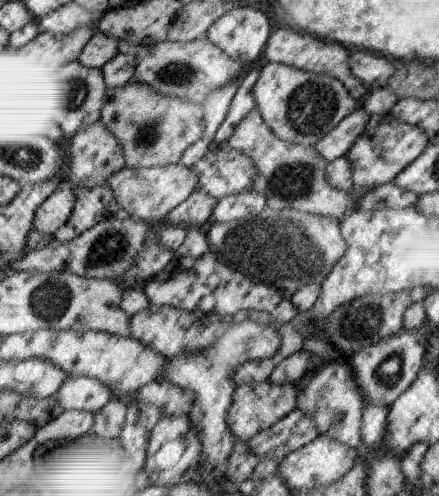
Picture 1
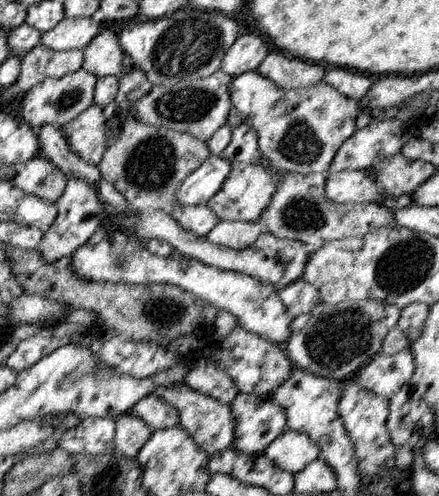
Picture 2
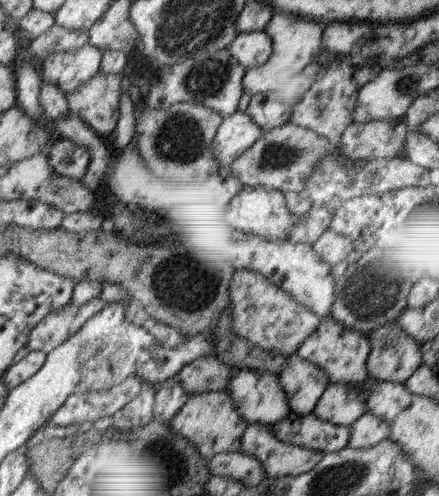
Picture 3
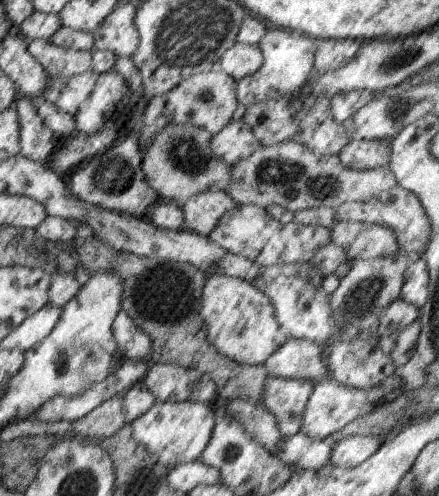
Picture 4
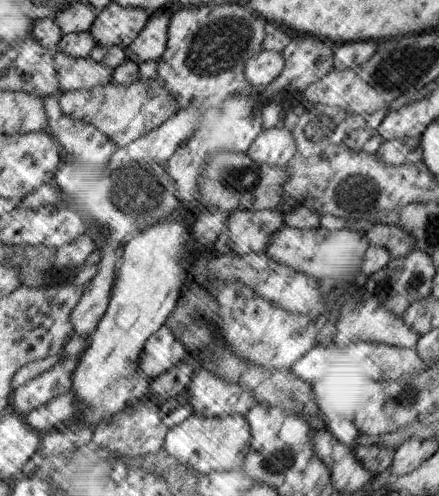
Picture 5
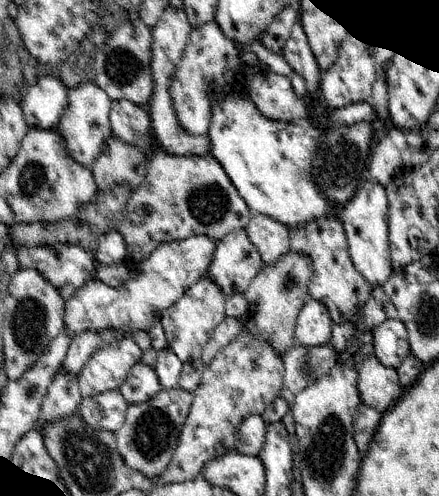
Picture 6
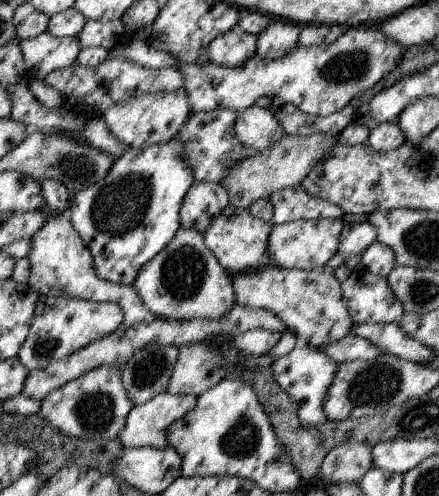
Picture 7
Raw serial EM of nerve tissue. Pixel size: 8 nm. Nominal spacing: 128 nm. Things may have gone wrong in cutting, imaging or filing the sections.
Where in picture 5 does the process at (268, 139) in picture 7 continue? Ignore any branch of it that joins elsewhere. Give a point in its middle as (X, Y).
(276, 147)

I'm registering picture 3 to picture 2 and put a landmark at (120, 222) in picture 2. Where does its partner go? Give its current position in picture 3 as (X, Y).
(141, 196)

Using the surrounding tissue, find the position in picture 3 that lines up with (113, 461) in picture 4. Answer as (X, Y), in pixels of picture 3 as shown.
(144, 454)

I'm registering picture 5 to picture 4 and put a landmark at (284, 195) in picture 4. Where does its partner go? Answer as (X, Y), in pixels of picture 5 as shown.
(316, 204)

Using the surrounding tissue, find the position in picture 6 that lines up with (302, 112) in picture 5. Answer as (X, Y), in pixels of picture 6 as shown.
(328, 359)

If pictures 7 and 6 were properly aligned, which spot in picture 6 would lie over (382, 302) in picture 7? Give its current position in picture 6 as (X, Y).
(103, 373)

